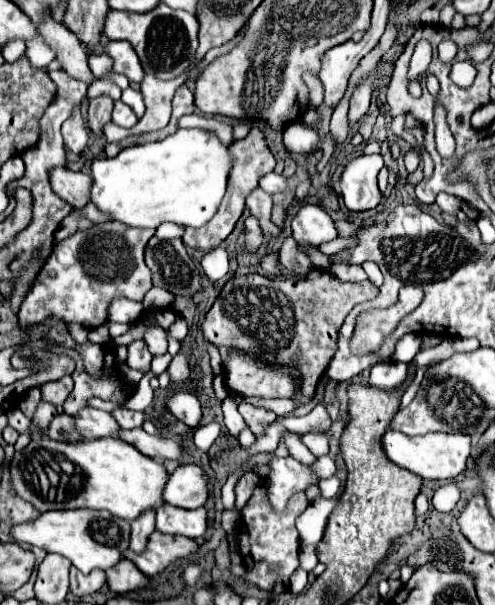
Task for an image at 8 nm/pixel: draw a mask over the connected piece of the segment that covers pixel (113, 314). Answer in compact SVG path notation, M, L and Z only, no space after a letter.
M114 298L108 308L108 320L132 324L142 314L142 310L144 310L144 306L140 302L134 302L128 298Z

